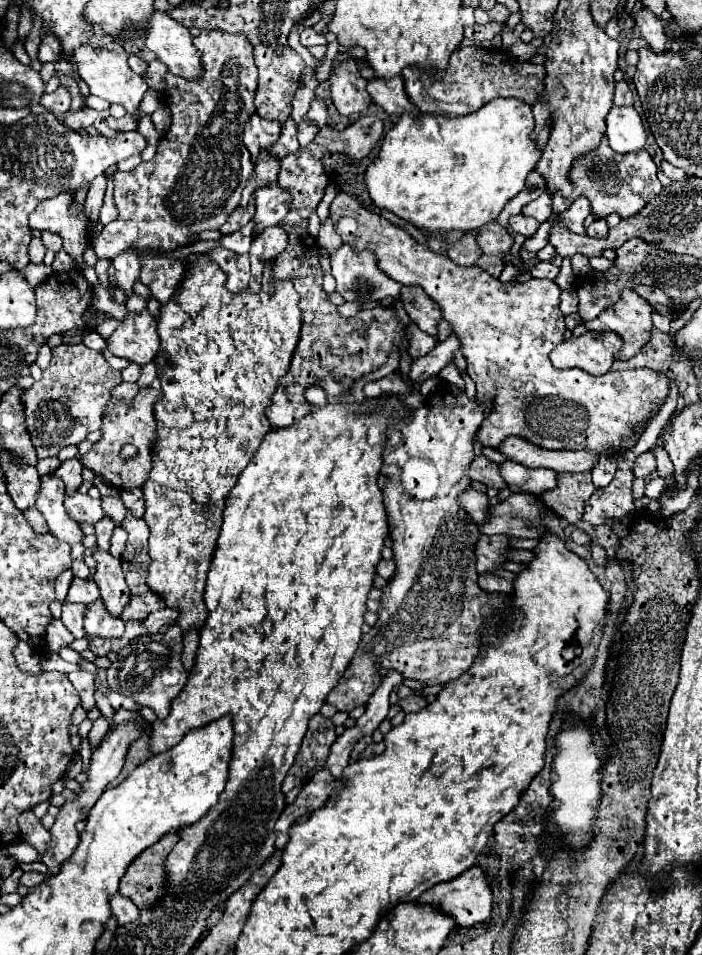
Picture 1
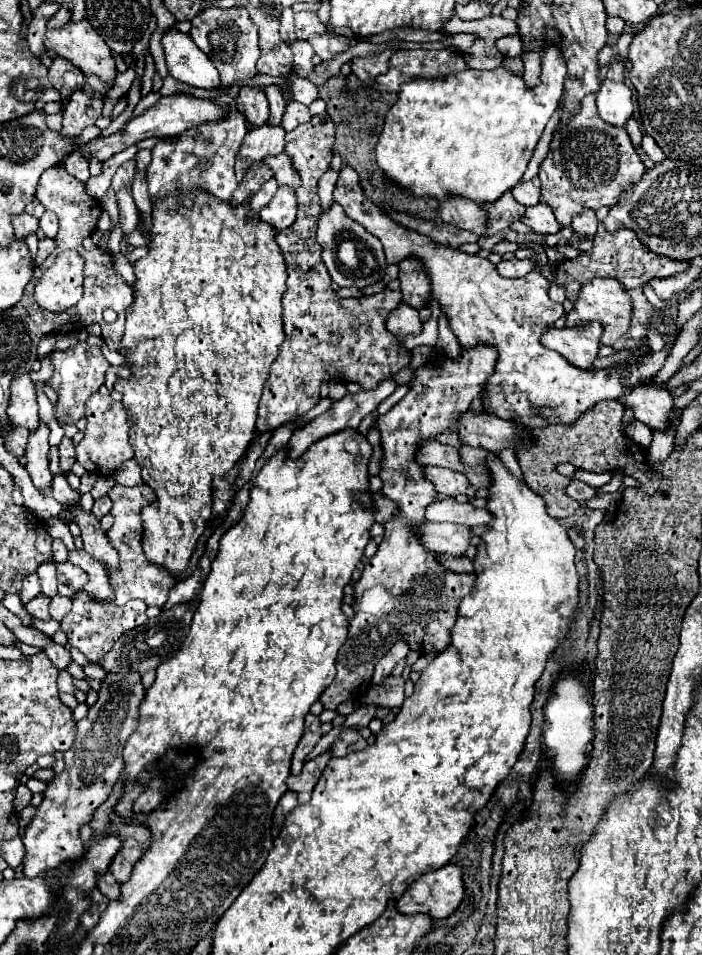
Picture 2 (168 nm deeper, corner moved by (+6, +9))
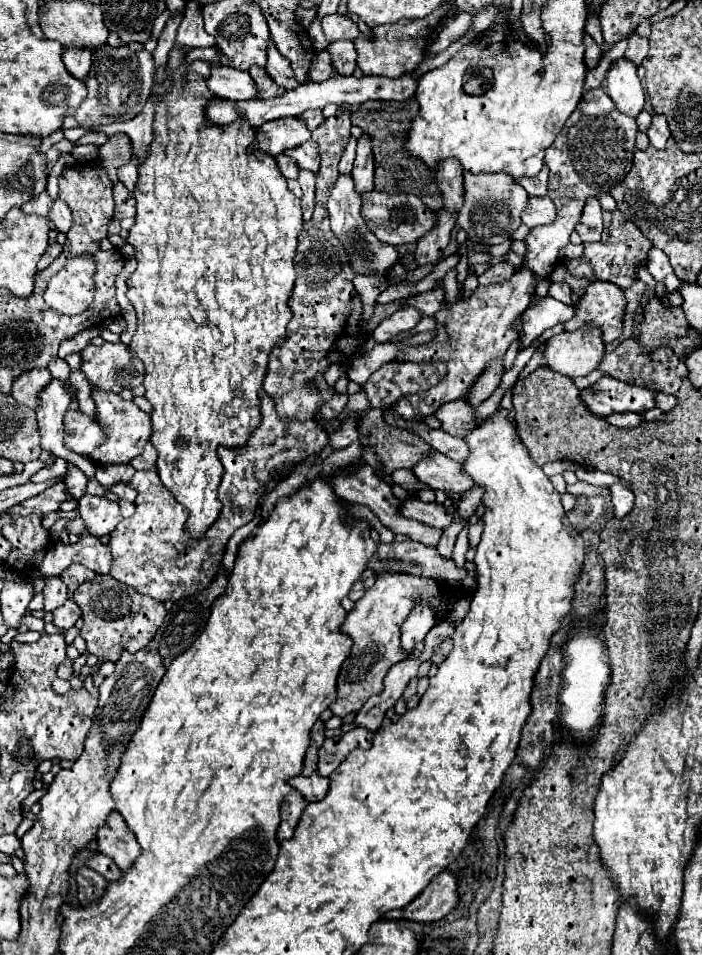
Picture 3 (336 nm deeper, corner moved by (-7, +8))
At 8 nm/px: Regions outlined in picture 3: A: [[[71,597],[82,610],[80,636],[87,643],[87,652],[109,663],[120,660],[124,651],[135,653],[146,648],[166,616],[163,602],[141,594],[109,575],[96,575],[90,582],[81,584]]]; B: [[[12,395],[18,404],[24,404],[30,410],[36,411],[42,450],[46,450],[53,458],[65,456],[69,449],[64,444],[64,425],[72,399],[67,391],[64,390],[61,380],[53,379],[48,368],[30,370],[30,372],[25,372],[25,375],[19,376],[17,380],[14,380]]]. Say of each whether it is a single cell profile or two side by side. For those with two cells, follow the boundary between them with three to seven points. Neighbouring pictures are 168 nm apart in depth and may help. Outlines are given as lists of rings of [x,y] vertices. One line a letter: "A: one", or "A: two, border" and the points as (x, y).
A: one
B: two, border (54, 379), (39, 395), (39, 406), (36, 411)

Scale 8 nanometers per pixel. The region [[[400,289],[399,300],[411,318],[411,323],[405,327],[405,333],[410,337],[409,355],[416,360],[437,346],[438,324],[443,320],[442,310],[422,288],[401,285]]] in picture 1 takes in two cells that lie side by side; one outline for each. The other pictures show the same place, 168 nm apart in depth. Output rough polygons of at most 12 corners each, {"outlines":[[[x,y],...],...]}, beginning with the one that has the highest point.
{"outlines":[[[400,286],[411,323],[434,339],[442,310],[418,286]],[[410,323],[410,337],[412,360],[425,356],[437,346],[436,339]]]}

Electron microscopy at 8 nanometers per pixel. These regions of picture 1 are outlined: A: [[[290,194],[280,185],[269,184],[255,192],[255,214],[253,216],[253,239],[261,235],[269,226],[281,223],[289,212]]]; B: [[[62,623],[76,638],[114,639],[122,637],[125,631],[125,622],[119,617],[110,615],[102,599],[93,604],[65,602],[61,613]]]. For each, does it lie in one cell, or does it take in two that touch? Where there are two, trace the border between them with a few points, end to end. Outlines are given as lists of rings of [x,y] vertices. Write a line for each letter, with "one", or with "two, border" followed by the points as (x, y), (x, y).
A: one
B: two, border (87, 605), (82, 623), (86, 636)

